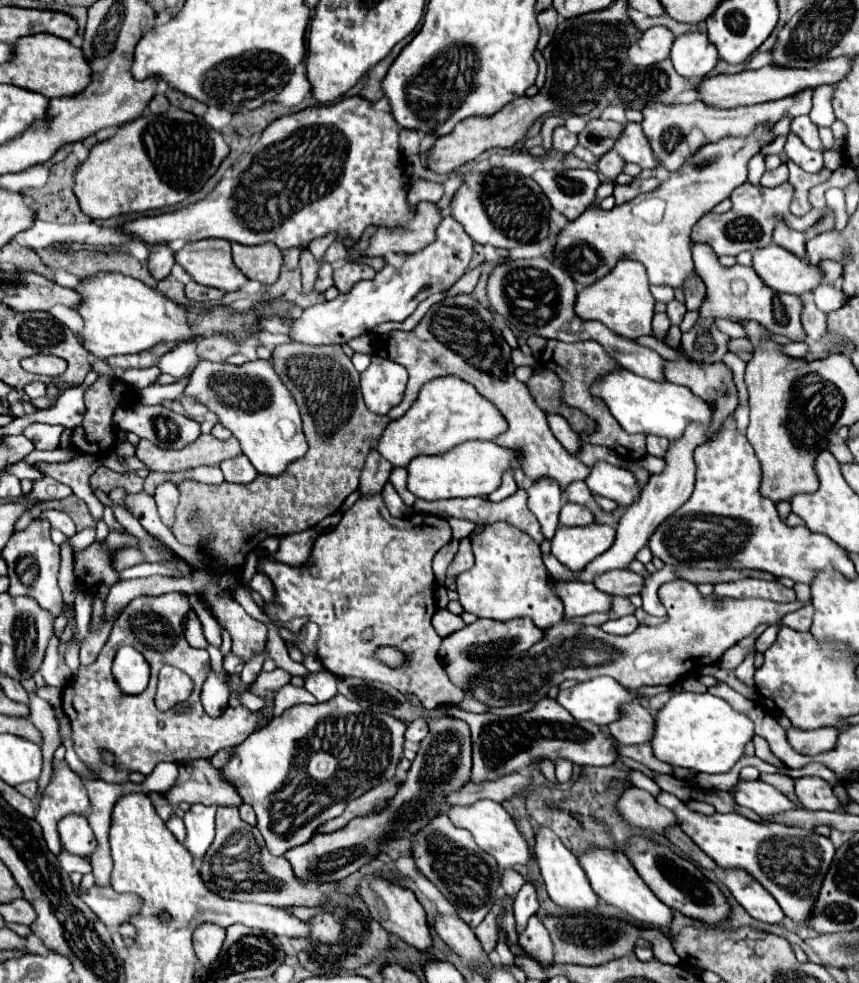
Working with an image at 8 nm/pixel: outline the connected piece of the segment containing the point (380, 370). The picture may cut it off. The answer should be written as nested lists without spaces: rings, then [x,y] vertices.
[[[371,353],[371,365],[361,373],[361,391],[369,411],[377,415],[387,415],[405,393],[407,371],[391,359]]]

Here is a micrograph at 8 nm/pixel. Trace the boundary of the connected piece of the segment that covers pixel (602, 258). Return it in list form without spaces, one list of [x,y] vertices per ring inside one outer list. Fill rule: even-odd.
[[[757,131],[757,135],[745,139],[725,137],[701,147],[685,167],[673,171],[655,191],[637,195],[623,205],[615,205],[611,211],[599,207],[587,209],[559,233],[553,263],[567,269],[577,283],[587,287],[605,277],[617,261],[633,259],[645,265],[651,285],[669,285],[685,291],[685,281],[695,275],[687,225],[695,225],[701,215],[711,211],[711,207],[727,199],[735,187],[745,183],[749,159],[771,141],[771,131]]]

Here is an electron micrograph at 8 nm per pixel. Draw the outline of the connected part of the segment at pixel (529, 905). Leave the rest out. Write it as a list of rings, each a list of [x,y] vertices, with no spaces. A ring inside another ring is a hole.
[[[525,883],[519,891],[519,895],[515,897],[513,903],[513,913],[515,913],[515,931],[521,935],[527,927],[527,921],[533,913],[539,911],[539,901],[537,901],[537,893],[535,887],[531,883]]]

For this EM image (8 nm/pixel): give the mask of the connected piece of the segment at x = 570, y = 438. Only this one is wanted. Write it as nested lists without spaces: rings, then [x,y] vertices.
[[[547,415],[547,423],[553,431],[553,435],[567,447],[567,451],[571,451],[571,455],[577,455],[577,439],[579,435],[569,427],[569,423],[561,417],[561,415]]]

